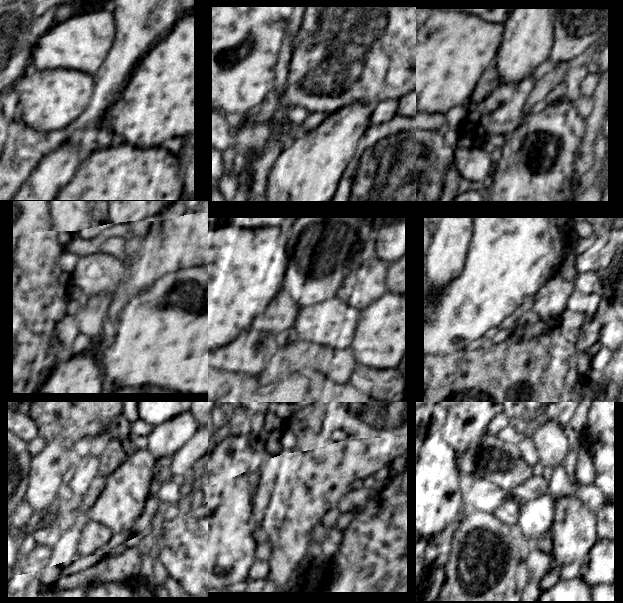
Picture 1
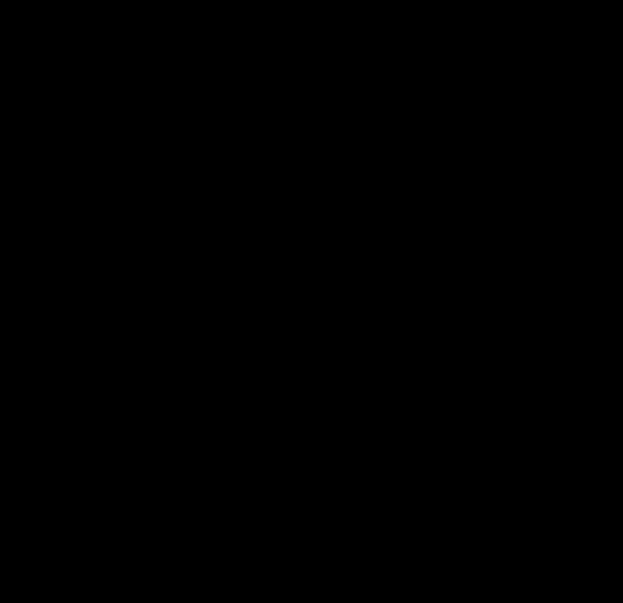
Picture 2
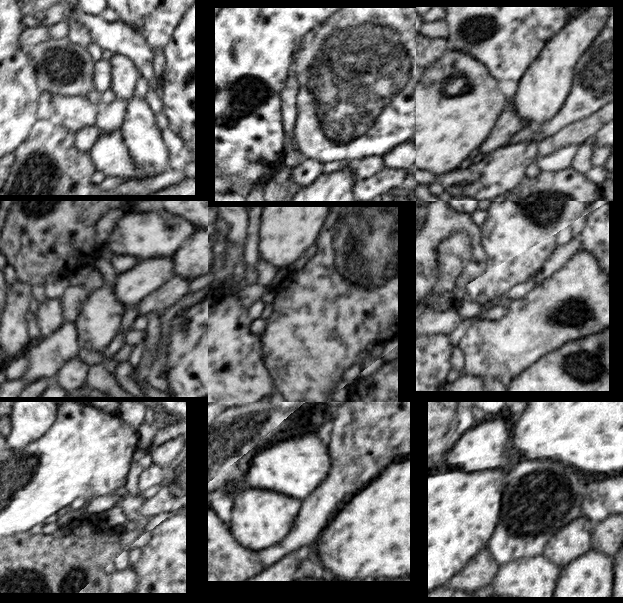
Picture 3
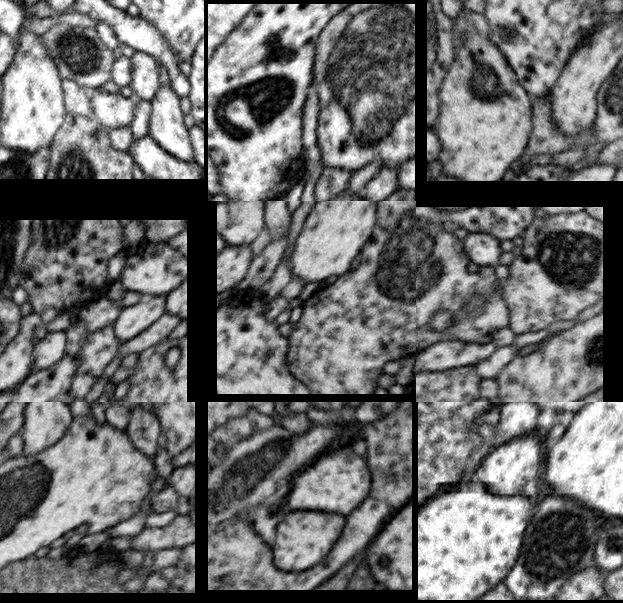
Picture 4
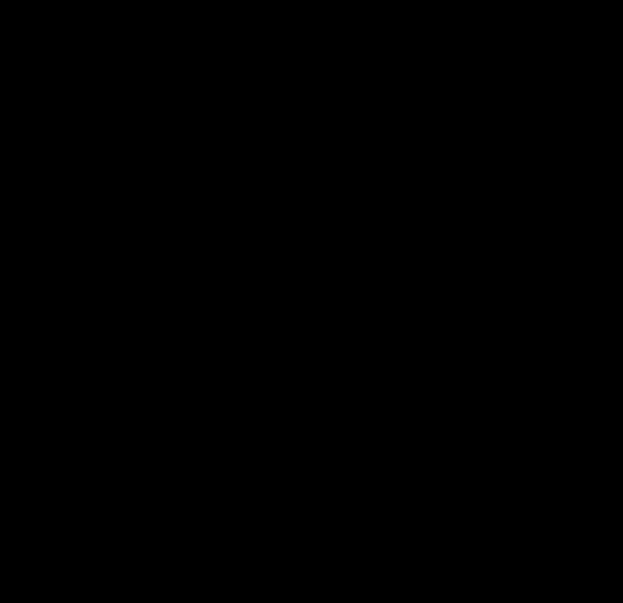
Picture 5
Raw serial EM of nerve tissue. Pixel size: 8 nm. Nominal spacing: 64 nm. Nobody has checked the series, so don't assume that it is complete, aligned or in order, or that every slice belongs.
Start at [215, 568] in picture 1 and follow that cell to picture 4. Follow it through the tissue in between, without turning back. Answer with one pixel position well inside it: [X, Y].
[238, 365]

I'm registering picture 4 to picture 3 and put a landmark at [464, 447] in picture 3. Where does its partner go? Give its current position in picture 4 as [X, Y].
[489, 467]

